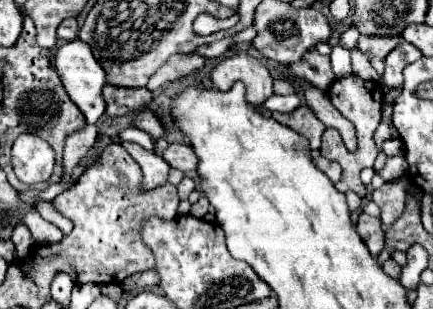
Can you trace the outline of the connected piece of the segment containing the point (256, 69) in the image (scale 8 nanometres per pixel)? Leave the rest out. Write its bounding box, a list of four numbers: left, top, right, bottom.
[210,49,272,105]

